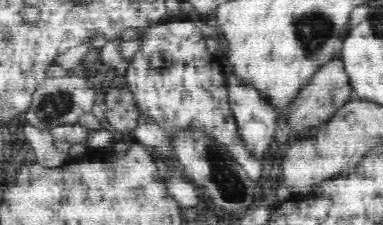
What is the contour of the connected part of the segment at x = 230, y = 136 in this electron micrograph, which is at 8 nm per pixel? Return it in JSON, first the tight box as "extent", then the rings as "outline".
{"extent":[126,18,264,183],"outline":[[[192,18],[148,26],[141,32],[141,38],[141,49],[126,69],[127,85],[133,92],[140,113],[154,118],[167,135],[177,127],[189,125],[204,129],[211,137],[227,144],[233,159],[242,165],[253,181],[259,183],[264,174],[262,160],[248,155],[244,149],[217,57],[207,51],[206,37],[193,24]]]}

